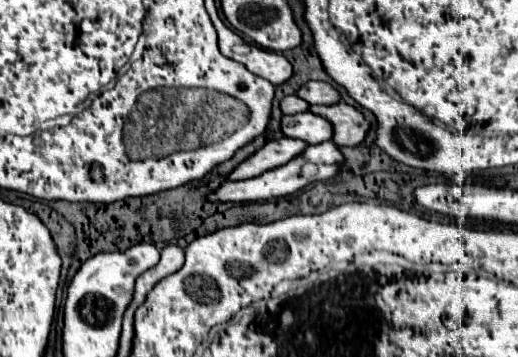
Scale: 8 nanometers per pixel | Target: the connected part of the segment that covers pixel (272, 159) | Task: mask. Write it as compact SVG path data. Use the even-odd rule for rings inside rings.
M281 138L281 140L271 140L267 142L259 152L255 152L251 158L247 158L243 164L239 164L229 180L243 180L243 178L253 178L259 176L267 170L285 166L289 160L297 158L309 144L303 140L293 140L293 138Z

